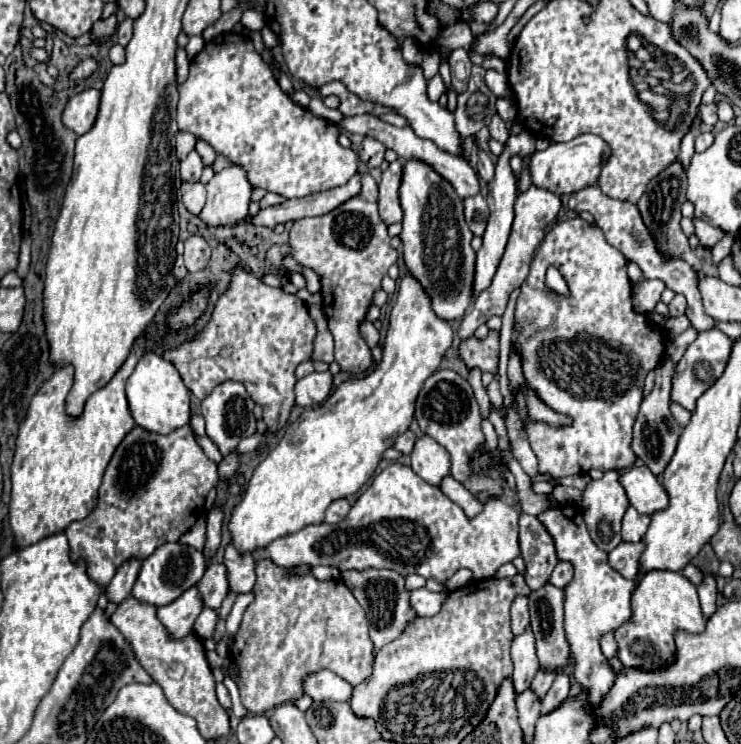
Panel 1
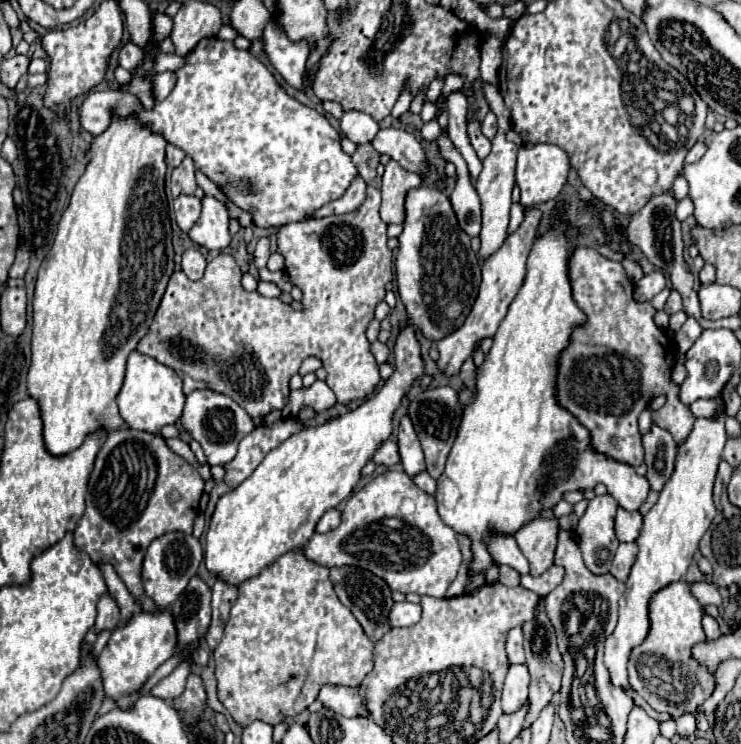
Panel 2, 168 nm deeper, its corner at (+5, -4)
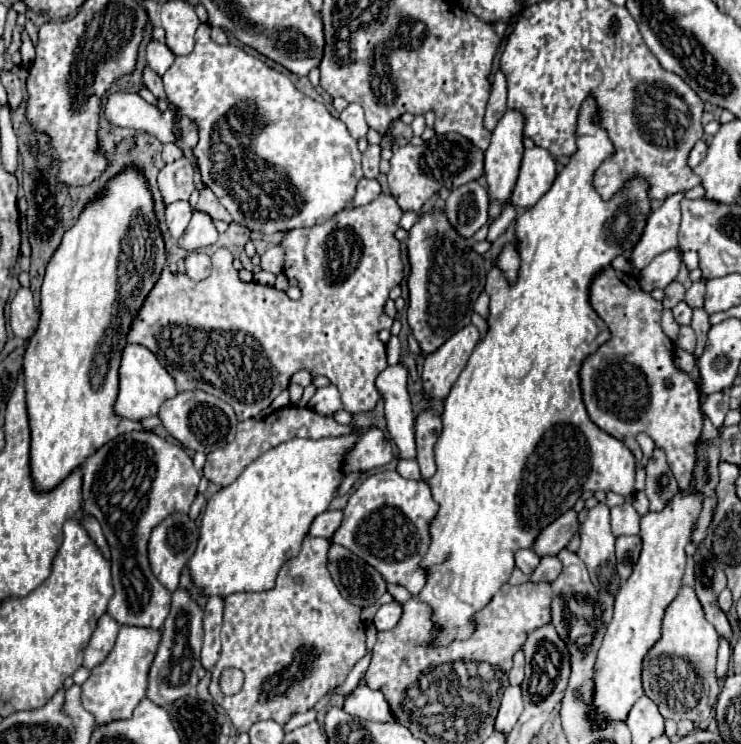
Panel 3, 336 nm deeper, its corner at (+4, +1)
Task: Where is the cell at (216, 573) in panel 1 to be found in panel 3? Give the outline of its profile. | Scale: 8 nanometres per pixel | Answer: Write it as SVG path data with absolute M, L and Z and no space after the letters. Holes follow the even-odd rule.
M175 591L171 613L161 631L159 651L149 671L149 685L147 685L147 699L157 703L159 707L167 707L169 703L185 697L191 687L199 683L197 671L201 669L199 653L201 653L201 639L203 639L203 609L189 597L187 591Z

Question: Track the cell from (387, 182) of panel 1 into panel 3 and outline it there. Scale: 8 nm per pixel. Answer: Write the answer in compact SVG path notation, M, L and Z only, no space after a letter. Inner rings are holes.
M459 133L435 135L427 143L413 147L401 145L391 159L391 171L387 173L389 189L403 211L419 211L441 187L461 187L469 181L483 177L483 151Z

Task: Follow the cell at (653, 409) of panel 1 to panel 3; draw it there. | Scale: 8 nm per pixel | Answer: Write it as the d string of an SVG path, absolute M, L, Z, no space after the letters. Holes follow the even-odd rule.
M661 449L653 451L653 457L649 459L645 473L647 473L645 493L649 497L649 511L663 511L663 507L671 501L671 495L675 495L679 487Z

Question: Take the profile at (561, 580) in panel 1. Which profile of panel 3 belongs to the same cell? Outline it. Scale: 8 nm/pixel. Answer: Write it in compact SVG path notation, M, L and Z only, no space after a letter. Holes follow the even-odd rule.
M545 555L545 557L541 557L539 567L533 571L531 581L537 581L537 583L539 583L539 581L547 581L547 583L551 583L551 581L557 579L559 571L561 571L559 559L557 559L555 555Z

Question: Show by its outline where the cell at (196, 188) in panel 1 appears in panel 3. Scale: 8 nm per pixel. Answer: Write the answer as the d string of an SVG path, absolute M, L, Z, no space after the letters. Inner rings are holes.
M177 201L167 205L165 209L165 219L167 219L167 227L173 239L179 239L181 233L185 231L189 219L191 219L191 209L187 201Z

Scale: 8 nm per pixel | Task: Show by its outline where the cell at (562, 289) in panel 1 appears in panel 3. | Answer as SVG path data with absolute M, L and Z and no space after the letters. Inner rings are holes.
M587 97L577 121L577 151L557 173L551 189L515 219L515 243L521 257L517 281L509 283L495 263L487 273L485 293L491 299L489 329L445 399L441 413L443 431L435 443L437 471L429 481L439 511L429 523L431 545L419 563L427 573L427 581L417 595L419 601L431 607L435 637L429 645L443 647L455 639L469 639L477 629L475 613L509 581L515 569L515 551L529 549L543 527L573 509L571 503L581 493L613 491L631 497L635 491L633 453L623 441L601 431L589 419L579 383L581 363L611 339L609 327L589 303L589 285L623 249L637 245L651 215L649 183L643 177L631 177L609 201L603 201L595 191L593 175L613 153L615 147L599 125L597 103L593 97Z

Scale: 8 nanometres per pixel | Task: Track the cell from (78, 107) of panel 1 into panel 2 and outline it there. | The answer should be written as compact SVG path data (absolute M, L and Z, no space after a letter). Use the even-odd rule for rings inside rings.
M220 38L200 40L188 54L184 68L180 68L176 74L176 88L166 100L158 102L154 110L142 110L136 96L120 90L90 92L78 108L82 130L90 132L92 136L102 134L110 124L112 108L120 116L138 112L140 120L152 124L154 132L162 132L170 144L182 148L194 160L196 168L214 180L220 190L224 190L228 200L232 200L238 208L248 210L254 224L260 228L278 228L290 222L306 220L308 214L326 202L340 198L358 174L354 162L340 146L340 134L330 126L330 122L316 110L288 96L278 86L270 70L248 50L238 50L234 42Z

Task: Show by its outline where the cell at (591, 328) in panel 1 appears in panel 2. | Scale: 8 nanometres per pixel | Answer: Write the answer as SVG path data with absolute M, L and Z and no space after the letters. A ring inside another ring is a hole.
M576 246L568 258L568 276L572 284L574 302L586 314L586 320L572 330L570 344L560 352L558 374L556 374L556 400L562 408L572 412L584 428L588 428L590 448L594 452L636 468L642 464L642 442L640 442L640 432L638 432L638 416L650 404L654 396L662 392L668 394L668 402L658 412L652 412L652 418L656 424L666 428L678 444L690 434L692 424L696 420L692 412L688 410L688 406L684 406L678 400L678 386L670 378L670 368L672 368L672 360L676 354L676 346L672 338L668 338L668 334L654 324L656 310L652 308L652 304L636 302L632 298L632 284L628 282L620 262L598 254L594 248Z

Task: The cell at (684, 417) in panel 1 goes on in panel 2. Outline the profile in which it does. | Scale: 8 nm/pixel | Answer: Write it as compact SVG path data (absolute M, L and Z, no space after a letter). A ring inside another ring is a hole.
M697 400L689 407L696 418L709 418L716 412L716 406L720 406L720 400L718 400L718 402L716 402L716 400Z

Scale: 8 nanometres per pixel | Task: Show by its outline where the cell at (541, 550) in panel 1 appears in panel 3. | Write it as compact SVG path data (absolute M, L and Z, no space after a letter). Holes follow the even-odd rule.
M567 511L563 513L559 519L555 519L547 529L541 531L541 535L537 537L533 551L539 557L545 555L557 555L561 549L565 549L565 545L571 541L571 537L579 531L579 519L577 519L577 511Z

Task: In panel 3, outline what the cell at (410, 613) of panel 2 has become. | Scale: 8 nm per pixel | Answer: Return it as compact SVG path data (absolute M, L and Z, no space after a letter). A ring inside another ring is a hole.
M391 601L387 605L383 605L377 613L375 613L375 619L373 619L373 625L377 627L377 631L387 631L387 629L393 629L397 625L401 617L401 605L397 601Z

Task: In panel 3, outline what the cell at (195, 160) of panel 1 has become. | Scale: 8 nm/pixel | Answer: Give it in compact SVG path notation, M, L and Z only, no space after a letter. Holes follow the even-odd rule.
M181 157L175 163L165 165L157 175L157 185L165 205L171 205L175 201L187 201L195 189L191 163Z

